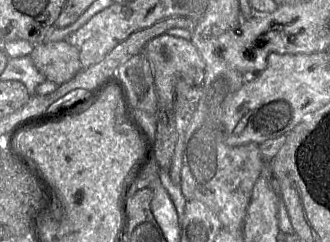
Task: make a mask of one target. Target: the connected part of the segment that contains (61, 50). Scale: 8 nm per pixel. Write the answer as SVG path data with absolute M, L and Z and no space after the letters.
M64 40L34 45L29 56L46 79L57 85L71 80L82 70L79 50Z

